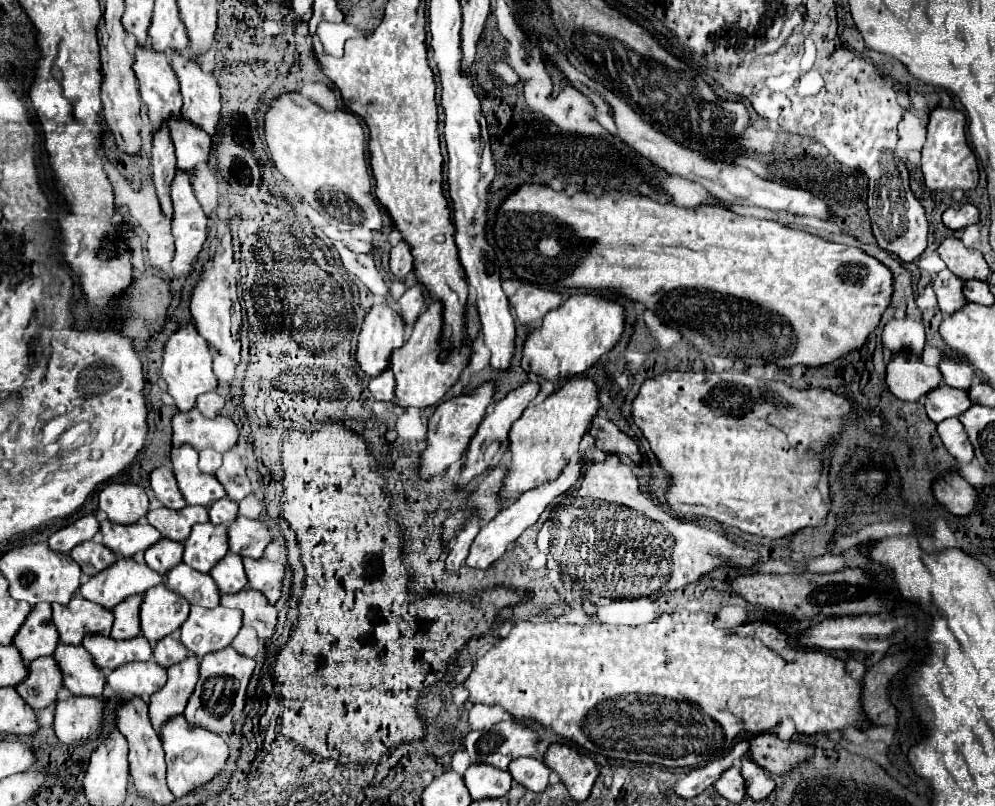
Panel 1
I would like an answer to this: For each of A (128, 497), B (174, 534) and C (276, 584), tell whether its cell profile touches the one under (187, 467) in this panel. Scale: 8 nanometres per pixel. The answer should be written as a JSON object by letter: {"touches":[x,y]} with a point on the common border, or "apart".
{"A":"apart","B":{"touches":[197,505]},"C":"apart"}

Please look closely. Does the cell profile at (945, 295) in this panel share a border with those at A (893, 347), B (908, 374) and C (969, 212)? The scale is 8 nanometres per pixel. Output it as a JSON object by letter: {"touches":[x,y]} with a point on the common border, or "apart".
{"A":"apart","B":"apart","C":"apart"}

